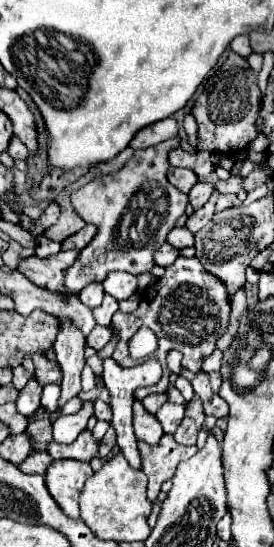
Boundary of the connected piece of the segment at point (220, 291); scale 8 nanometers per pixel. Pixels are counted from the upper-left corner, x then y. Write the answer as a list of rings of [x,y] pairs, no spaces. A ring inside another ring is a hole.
[[[178,258],[174,264],[170,264],[166,268],[166,274],[154,286],[148,286],[144,290],[142,302],[136,312],[122,314],[118,310],[112,318],[114,334],[118,336],[118,344],[116,344],[112,358],[122,368],[136,366],[136,360],[130,358],[128,342],[138,332],[138,328],[148,326],[158,338],[158,360],[164,366],[164,376],[162,376],[160,384],[156,388],[154,386],[152,388],[138,388],[134,392],[134,398],[142,400],[150,394],[166,394],[168,376],[170,376],[170,370],[166,366],[166,354],[170,350],[180,350],[184,354],[182,366],[190,368],[192,372],[198,372],[202,366],[202,360],[214,352],[218,336],[226,330],[228,314],[230,314],[230,302],[226,298],[224,284],[218,278],[214,278],[212,274],[208,274],[204,270],[204,266],[200,264],[200,260],[194,260],[194,258]]]

